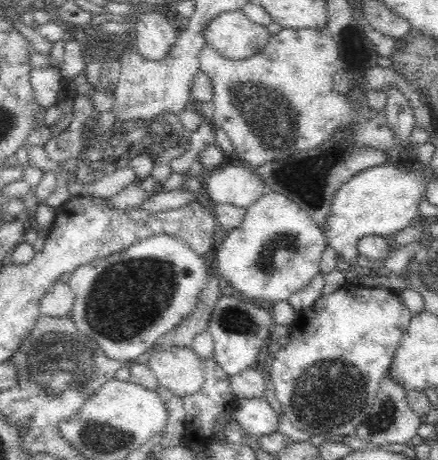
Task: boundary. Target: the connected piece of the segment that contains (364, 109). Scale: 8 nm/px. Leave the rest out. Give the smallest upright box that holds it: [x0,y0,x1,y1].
[199,28,404,168]

